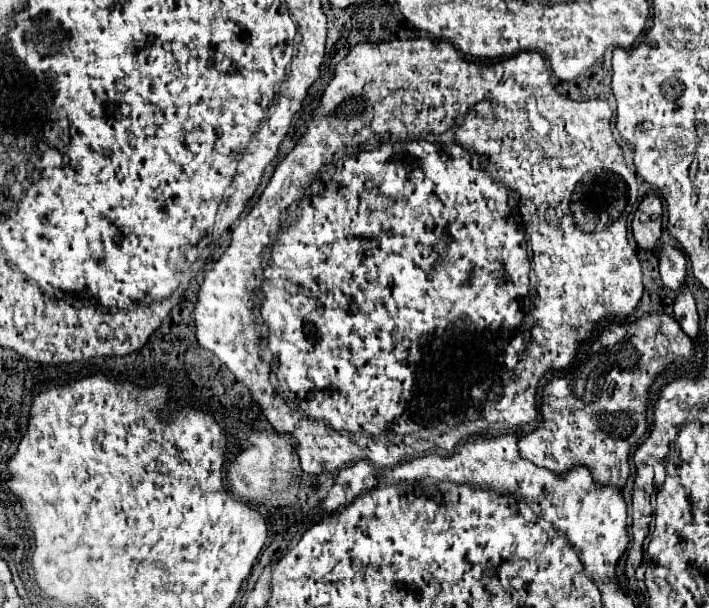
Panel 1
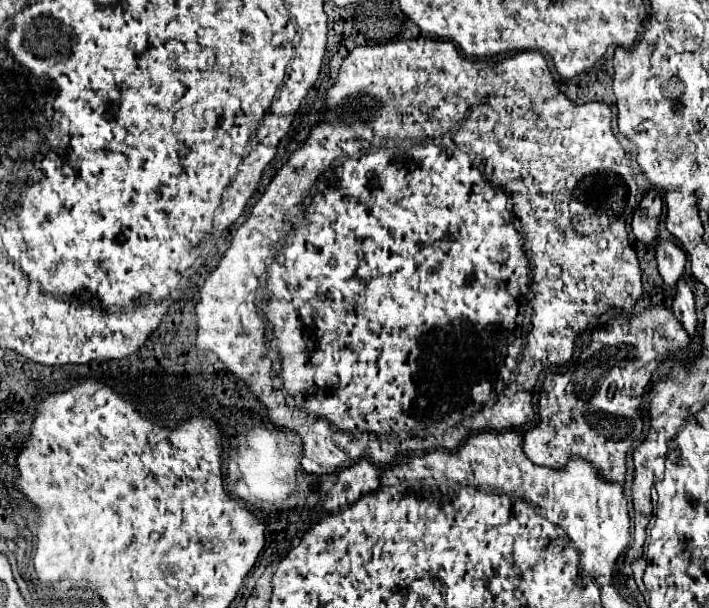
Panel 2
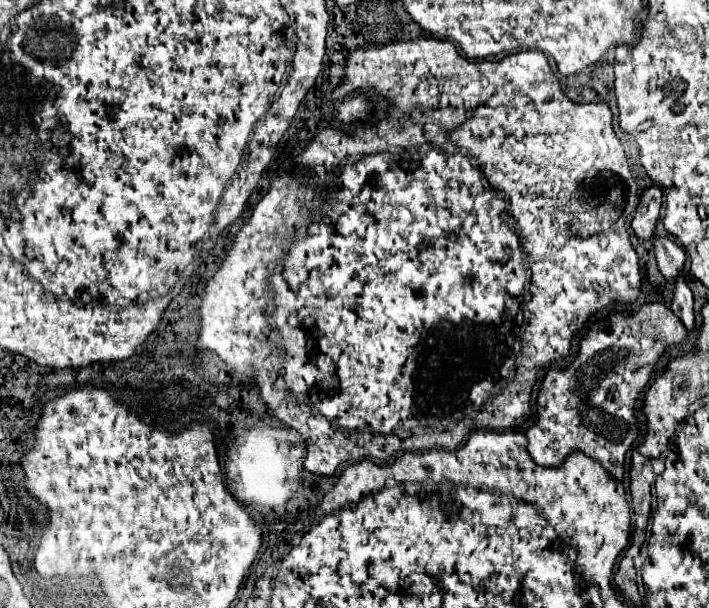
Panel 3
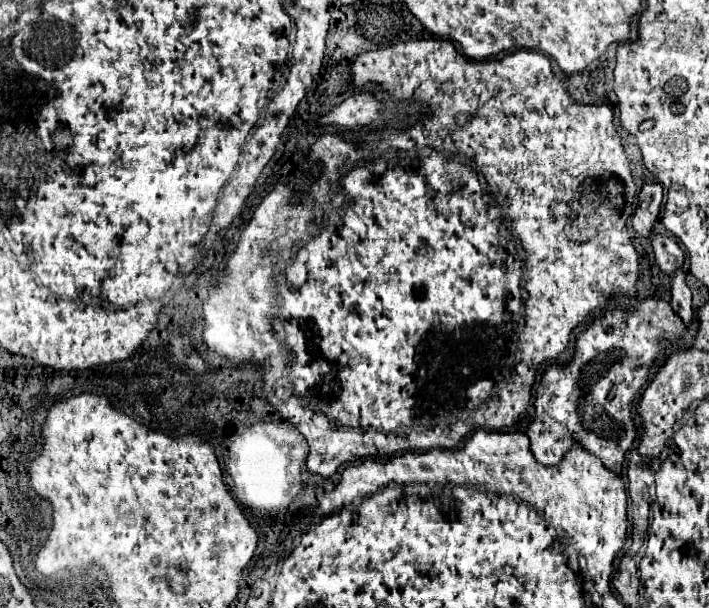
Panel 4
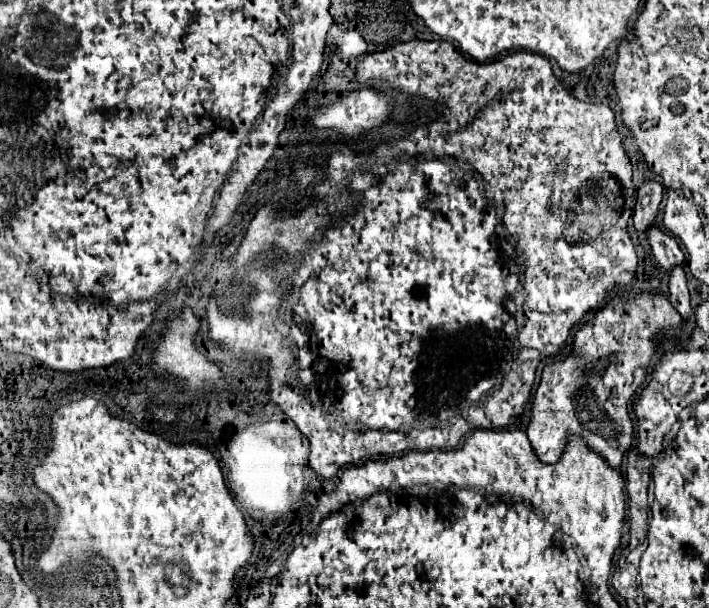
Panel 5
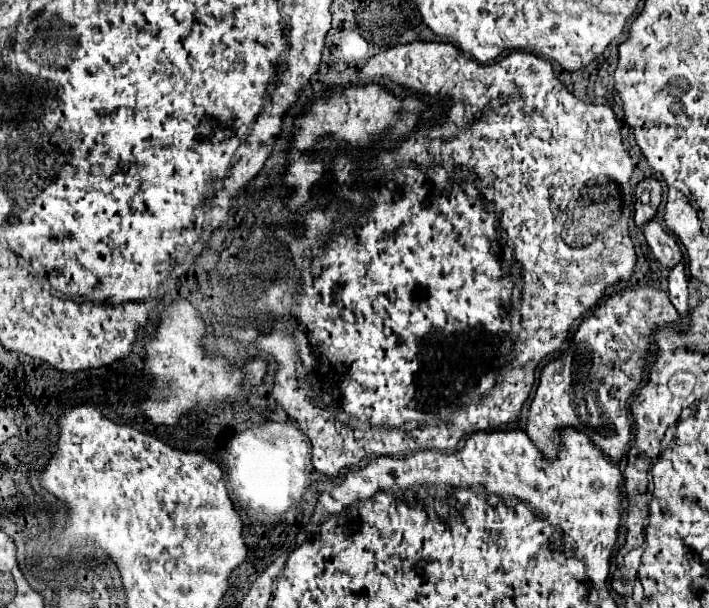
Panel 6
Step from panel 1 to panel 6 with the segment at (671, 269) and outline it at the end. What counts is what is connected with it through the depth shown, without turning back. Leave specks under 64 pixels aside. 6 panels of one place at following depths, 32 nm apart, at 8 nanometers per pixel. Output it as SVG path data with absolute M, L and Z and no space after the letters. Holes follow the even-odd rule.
M656 218L644 226L644 236L652 254L660 260L662 266L672 268L682 260L682 252L680 252L680 246L676 244L676 238L668 234Z

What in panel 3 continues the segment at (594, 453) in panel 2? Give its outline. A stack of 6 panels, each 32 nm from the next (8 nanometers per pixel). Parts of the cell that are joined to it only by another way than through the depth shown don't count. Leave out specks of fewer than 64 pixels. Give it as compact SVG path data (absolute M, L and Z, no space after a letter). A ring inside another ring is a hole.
M648 302L640 306L638 312L624 316L622 312L612 312L602 324L606 326L590 326L588 332L580 338L578 354L572 364L564 370L548 370L536 398L536 422L528 428L528 454L540 466L560 466L564 458L580 450L594 460L598 460L614 478L622 480L624 476L624 456L632 448L638 438L638 422L636 422L636 404L644 386L648 384L650 372L666 346L676 346L686 340L686 328L674 312L662 302Z

